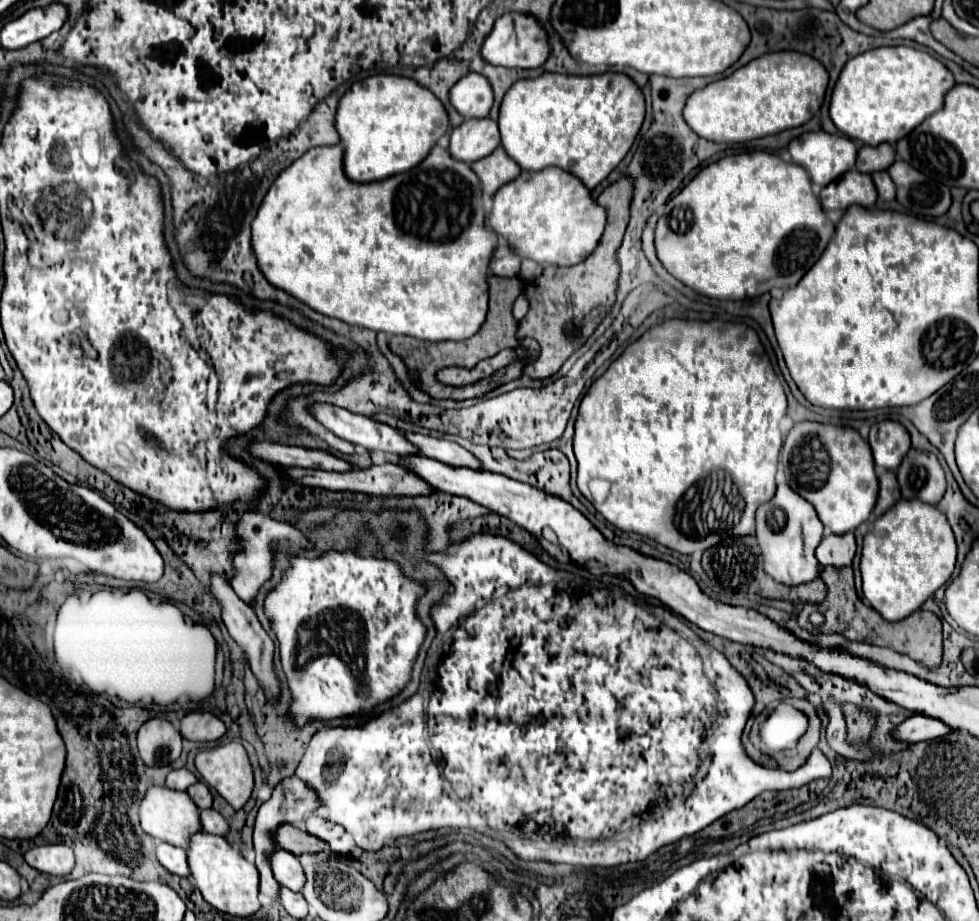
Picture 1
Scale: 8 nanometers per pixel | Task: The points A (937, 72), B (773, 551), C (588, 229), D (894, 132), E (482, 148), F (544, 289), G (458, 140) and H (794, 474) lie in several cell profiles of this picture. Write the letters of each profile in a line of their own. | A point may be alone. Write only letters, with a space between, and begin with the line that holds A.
A D
B
C
E G
F
H

